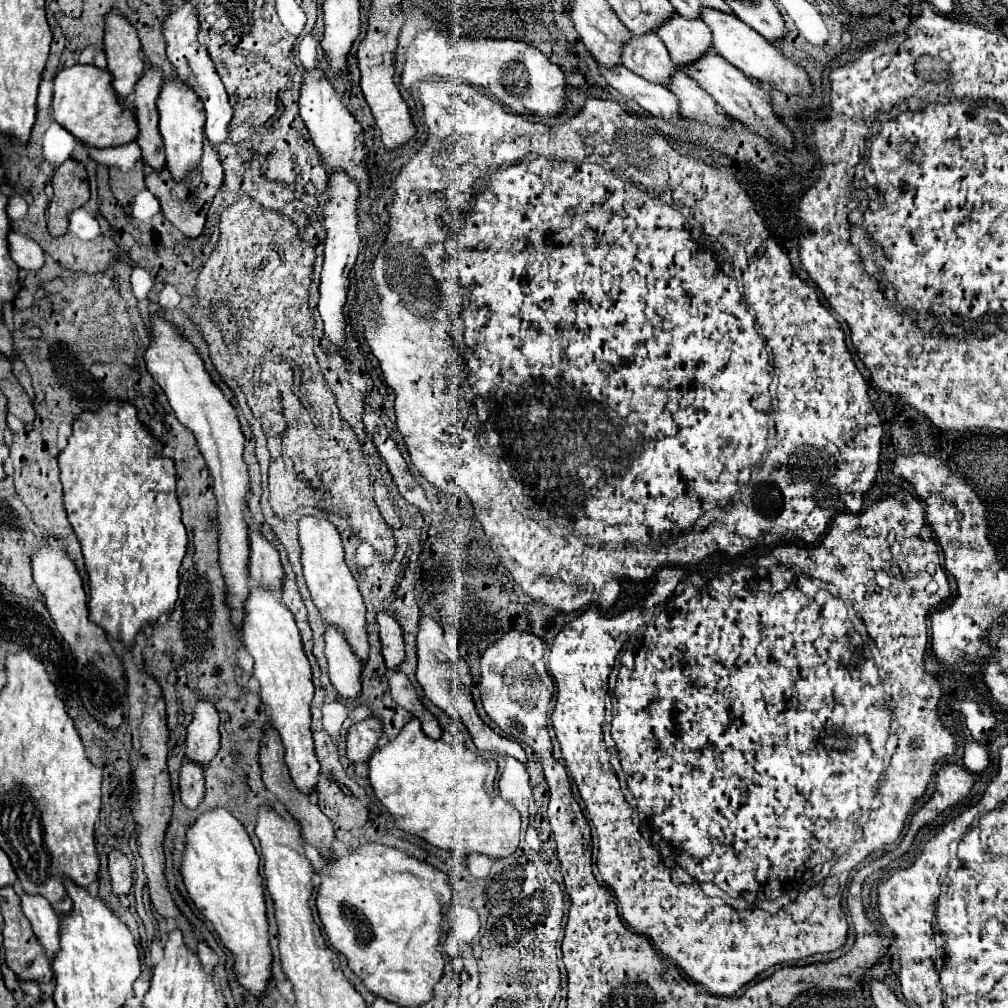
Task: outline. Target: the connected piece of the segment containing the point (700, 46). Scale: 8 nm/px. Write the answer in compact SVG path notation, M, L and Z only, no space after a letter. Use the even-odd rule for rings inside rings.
M673 15L669 21L665 21L657 29L657 35L669 49L675 65L691 65L713 49L711 29L703 21L691 21L681 15Z

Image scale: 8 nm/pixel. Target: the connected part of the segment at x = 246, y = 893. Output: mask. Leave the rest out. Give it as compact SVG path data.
M217 809L201 815L187 831L181 873L195 907L211 921L223 945L233 953L233 971L239 985L263 997L271 979L273 953L269 947L269 921L259 875L259 855L241 825L229 811Z

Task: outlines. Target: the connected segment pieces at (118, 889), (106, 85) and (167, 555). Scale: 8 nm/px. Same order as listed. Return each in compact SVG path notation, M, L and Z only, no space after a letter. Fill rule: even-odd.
M109 849L109 875L115 895L125 895L131 889L131 863L119 849Z
M95 65L65 67L53 79L53 119L89 147L117 147L137 139L135 107L115 95L111 81L113 75Z
M109 401L97 411L85 411L77 421L73 423L73 433L67 441L67 447L59 453L59 469L61 469L61 483L63 483L63 499L65 499L65 509L67 517L73 525L73 531L81 543L83 557L85 557L85 567L91 579L91 599L89 599L89 611L91 611L91 621L97 623L107 631L111 639L119 639L123 645L135 645L137 633L147 625L159 621L163 615L169 615L175 607L177 601L177 587L179 587L179 567L187 551L187 533L181 523L181 507L177 503L177 493L175 493L175 465L171 459L163 457L163 445L141 425L137 419L135 405L129 401Z

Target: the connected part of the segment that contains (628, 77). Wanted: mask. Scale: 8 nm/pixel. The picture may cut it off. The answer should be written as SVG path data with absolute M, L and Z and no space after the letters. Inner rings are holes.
M599 65L599 69L613 89L617 89L621 95L633 99L649 115L671 121L673 125L677 125L681 121L683 115L679 111L679 103L667 87L649 83L625 67L605 69L603 65Z

